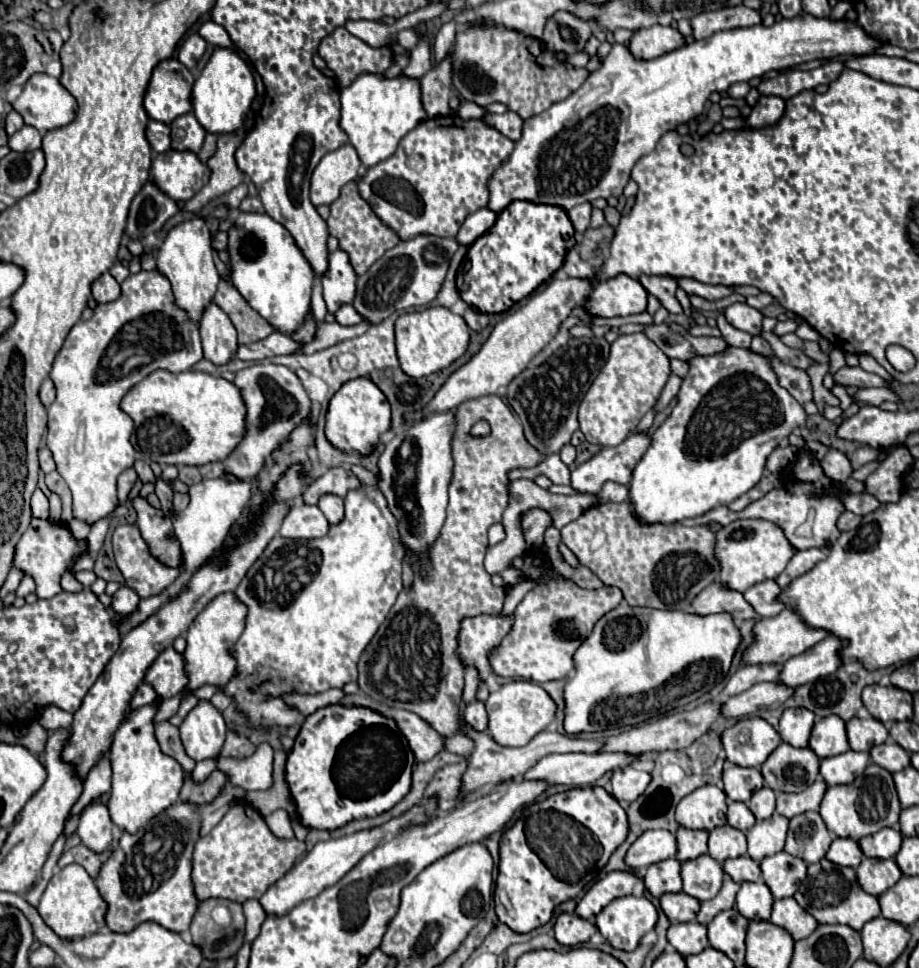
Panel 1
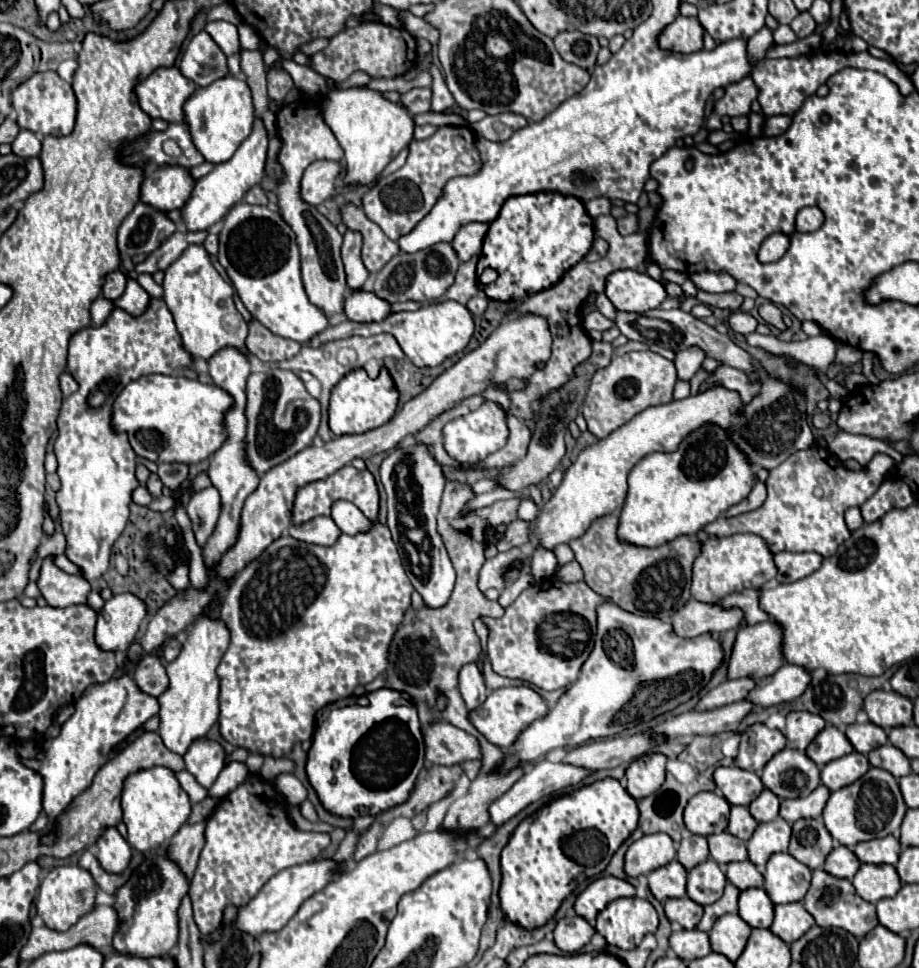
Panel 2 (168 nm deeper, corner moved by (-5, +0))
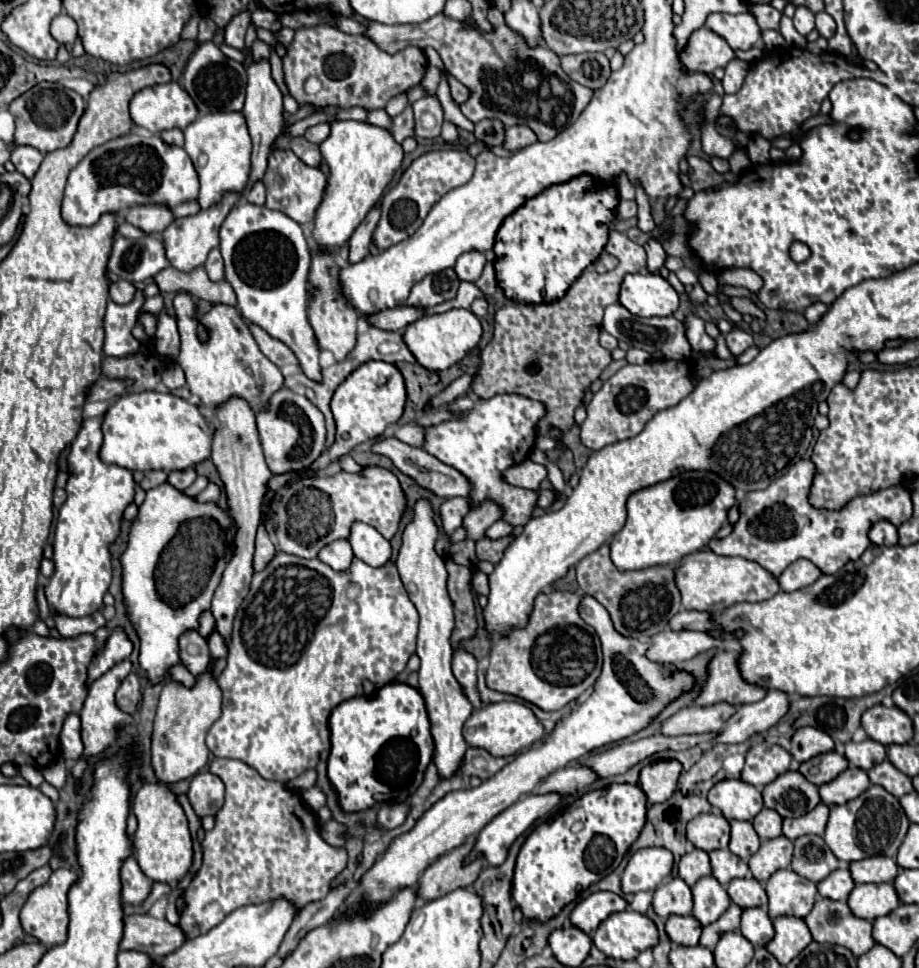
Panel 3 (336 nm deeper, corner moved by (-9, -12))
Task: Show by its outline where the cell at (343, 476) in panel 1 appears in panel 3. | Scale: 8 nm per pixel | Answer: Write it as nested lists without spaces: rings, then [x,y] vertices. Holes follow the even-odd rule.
[[[364,466],[360,478],[358,474],[348,474],[344,470],[336,474],[318,472],[308,478],[298,478],[280,492],[280,500],[274,506],[280,552],[300,558],[316,558],[330,542],[340,538],[348,540],[352,524],[358,520],[376,528],[386,540],[392,540],[406,506],[406,494],[402,492],[398,478],[382,466]]]

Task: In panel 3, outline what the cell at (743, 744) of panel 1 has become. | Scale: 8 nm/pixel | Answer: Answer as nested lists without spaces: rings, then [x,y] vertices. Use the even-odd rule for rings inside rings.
[[[758,744],[746,752],[746,766],[742,770],[742,780],[762,788],[790,768],[792,756],[782,746]]]

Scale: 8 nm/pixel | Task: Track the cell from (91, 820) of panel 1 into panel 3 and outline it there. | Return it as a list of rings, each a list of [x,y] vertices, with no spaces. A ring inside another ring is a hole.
[[[134,856],[122,866],[122,900],[124,904],[142,904],[152,890],[152,880],[142,874]]]

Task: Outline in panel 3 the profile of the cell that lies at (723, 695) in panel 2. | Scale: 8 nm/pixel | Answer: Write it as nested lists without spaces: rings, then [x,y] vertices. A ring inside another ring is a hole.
[[[714,704],[714,706],[690,706],[678,710],[674,716],[666,718],[660,726],[660,734],[664,736],[680,736],[680,734],[706,734],[718,732],[724,722],[736,712],[730,704]]]

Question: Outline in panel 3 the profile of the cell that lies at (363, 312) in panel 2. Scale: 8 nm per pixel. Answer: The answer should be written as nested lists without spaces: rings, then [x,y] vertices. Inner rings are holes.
[[[398,306],[394,310],[382,310],[368,318],[370,324],[382,328],[382,330],[404,330],[408,324],[416,322],[424,316],[424,310],[414,306]]]

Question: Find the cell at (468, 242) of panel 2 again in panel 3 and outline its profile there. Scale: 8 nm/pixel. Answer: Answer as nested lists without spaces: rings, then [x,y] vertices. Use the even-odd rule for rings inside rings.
[[[466,252],[458,258],[454,272],[458,274],[460,280],[476,282],[484,270],[484,264],[486,264],[486,256],[482,252]]]

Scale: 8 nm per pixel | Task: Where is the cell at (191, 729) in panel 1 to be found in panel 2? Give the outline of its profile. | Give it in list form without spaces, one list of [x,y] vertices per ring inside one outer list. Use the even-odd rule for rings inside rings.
[[[206,736],[196,738],[190,744],[190,750],[184,754],[186,770],[206,788],[210,788],[218,778],[224,766],[224,758],[226,758],[226,752],[220,746],[220,742]]]

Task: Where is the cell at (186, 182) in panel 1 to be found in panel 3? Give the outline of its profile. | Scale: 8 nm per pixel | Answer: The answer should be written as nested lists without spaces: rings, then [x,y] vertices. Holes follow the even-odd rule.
[[[134,206],[126,212],[126,222],[144,234],[160,234],[174,220],[166,206]]]

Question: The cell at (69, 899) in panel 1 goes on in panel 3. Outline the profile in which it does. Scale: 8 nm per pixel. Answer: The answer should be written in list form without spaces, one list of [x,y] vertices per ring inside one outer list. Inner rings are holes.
[[[58,868],[52,872],[52,876],[48,878],[46,884],[42,884],[30,892],[28,900],[24,902],[24,906],[20,910],[20,924],[26,934],[34,936],[38,942],[42,942],[46,946],[56,946],[56,944],[66,942],[66,926],[68,926],[66,894],[68,894],[68,888],[76,882],[76,878],[78,878],[76,872]]]

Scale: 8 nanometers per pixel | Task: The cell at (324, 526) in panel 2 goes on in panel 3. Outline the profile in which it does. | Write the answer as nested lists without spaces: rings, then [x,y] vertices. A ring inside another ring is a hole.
[[[336,540],[332,544],[328,544],[320,554],[318,558],[328,564],[332,570],[338,570],[338,572],[344,572],[350,568],[350,562],[354,560],[354,554],[352,554],[352,546],[348,540]]]

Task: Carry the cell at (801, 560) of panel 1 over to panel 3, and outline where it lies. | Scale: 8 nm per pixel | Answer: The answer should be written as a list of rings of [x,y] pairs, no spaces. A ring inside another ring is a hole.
[[[798,560],[798,562],[792,562],[792,564],[782,572],[782,576],[778,578],[778,582],[780,582],[780,588],[782,588],[784,592],[794,592],[794,590],[800,590],[800,588],[810,586],[810,584],[816,582],[820,576],[822,576],[822,572],[820,572],[812,562]]]

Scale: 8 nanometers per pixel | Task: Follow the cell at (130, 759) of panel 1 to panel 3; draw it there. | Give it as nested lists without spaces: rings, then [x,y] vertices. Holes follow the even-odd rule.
[[[142,784],[134,796],[132,812],[138,818],[138,830],[134,834],[134,858],[142,872],[154,882],[178,882],[186,876],[194,862],[194,844],[188,830],[188,820],[176,794],[162,784]]]

